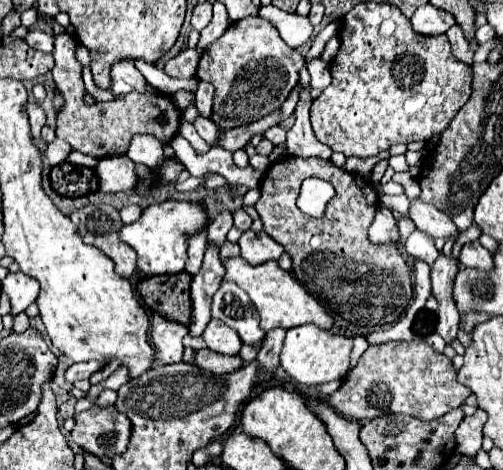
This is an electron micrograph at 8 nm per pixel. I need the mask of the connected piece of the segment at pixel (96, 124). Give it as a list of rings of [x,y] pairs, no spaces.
[[[55,35],[55,67],[53,67],[53,79],[57,85],[57,91],[63,99],[63,105],[57,113],[57,137],[67,141],[73,149],[91,155],[95,159],[123,155],[129,149],[131,137],[137,133],[151,133],[159,137],[163,143],[169,143],[179,127],[181,127],[181,111],[175,107],[173,99],[151,85],[147,91],[131,91],[127,95],[119,95],[113,101],[95,101],[91,105],[85,103],[85,85],[81,77],[81,63],[73,57],[73,39],[71,35]]]

